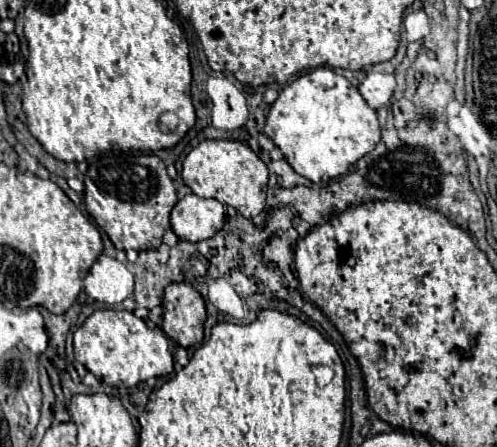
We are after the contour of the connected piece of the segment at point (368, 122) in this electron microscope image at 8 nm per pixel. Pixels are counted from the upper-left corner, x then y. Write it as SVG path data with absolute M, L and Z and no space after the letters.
M317 67L299 75L279 93L269 109L265 133L281 149L287 163L313 183L347 173L381 139L377 113L359 97L357 87L329 67Z

